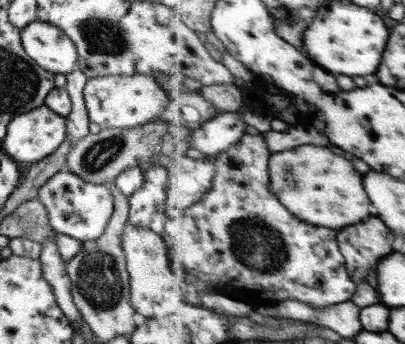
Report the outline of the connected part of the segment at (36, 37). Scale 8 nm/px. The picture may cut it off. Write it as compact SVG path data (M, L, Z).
M36 19L21 29L20 39L24 51L46 71L66 75L77 67L74 42L53 24Z

